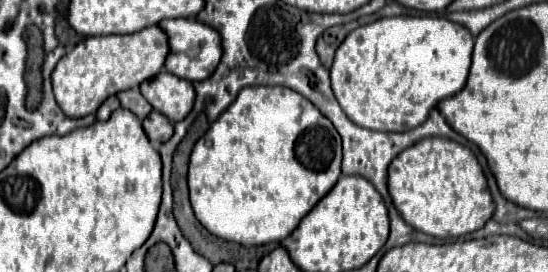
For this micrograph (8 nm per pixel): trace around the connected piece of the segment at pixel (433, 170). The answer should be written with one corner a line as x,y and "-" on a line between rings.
425,138
403,150
389,166
389,192
403,220
435,238
475,232
491,220
495,202
477,156
447,138

